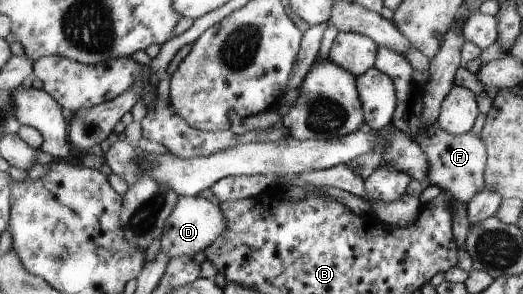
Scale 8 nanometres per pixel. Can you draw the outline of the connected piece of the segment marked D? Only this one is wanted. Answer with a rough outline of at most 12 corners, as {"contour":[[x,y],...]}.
{"contour":[[207,195],[180,196],[167,218],[170,260],[204,251],[226,229]]}

